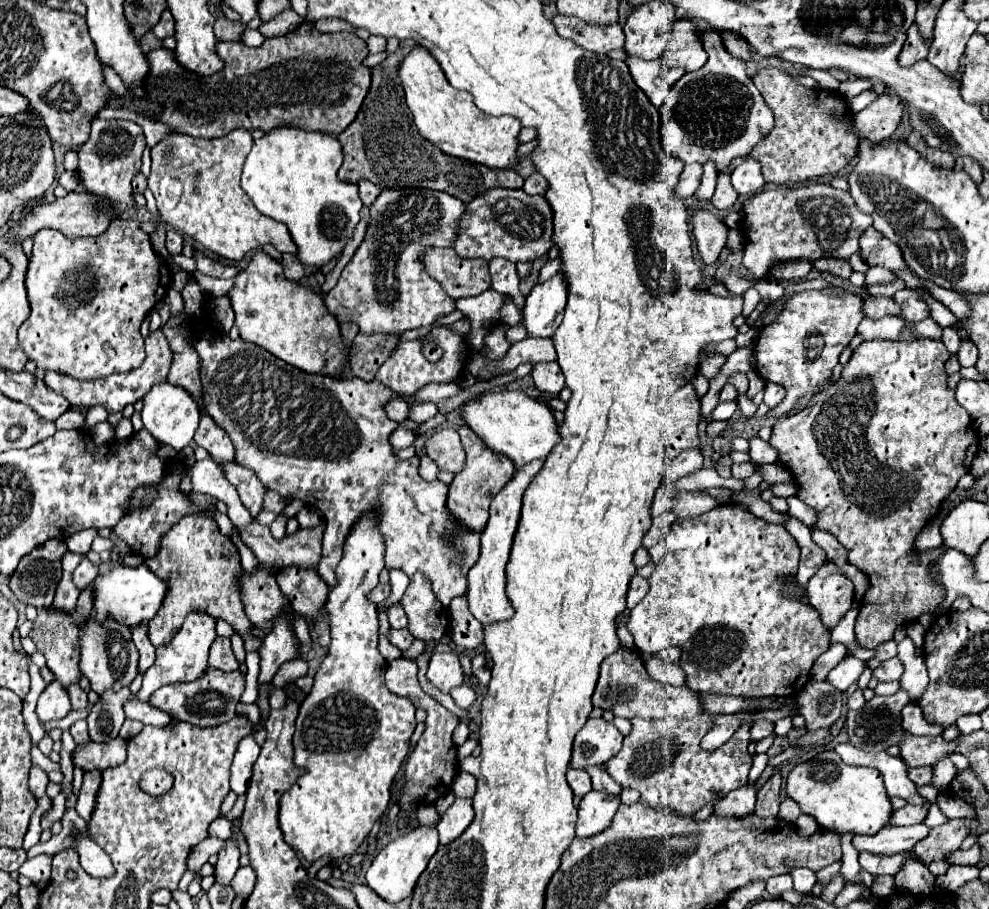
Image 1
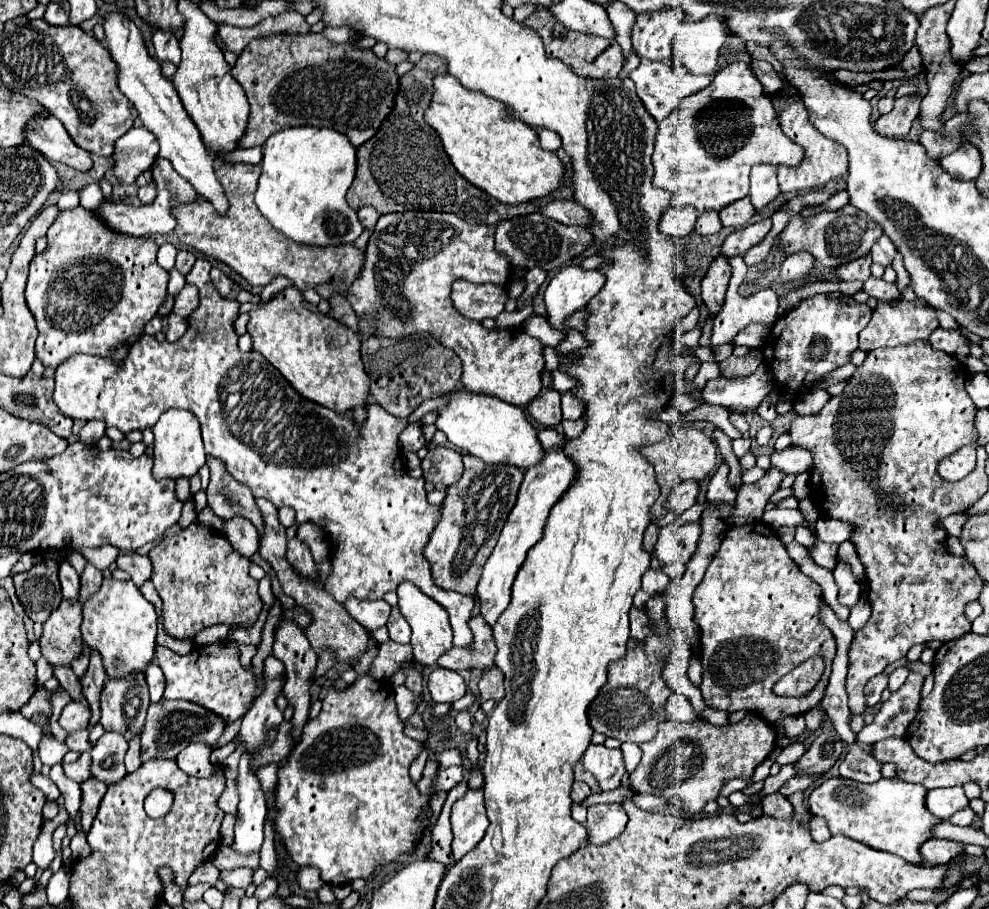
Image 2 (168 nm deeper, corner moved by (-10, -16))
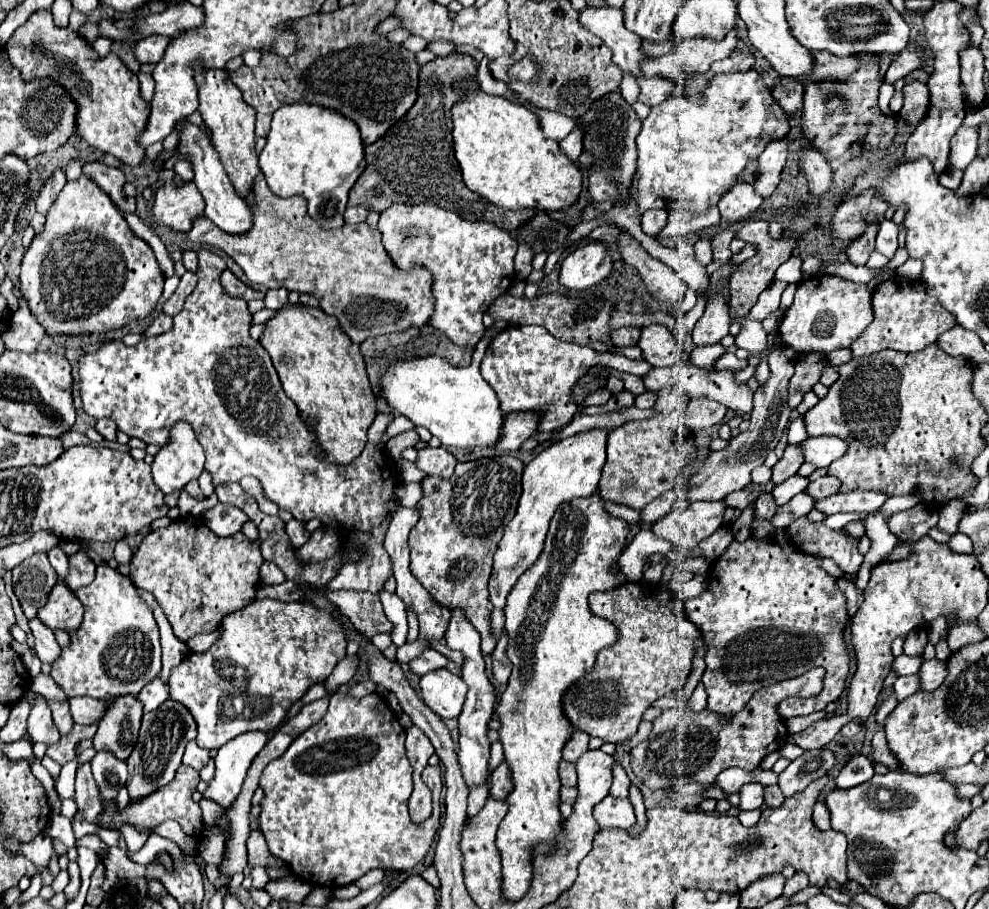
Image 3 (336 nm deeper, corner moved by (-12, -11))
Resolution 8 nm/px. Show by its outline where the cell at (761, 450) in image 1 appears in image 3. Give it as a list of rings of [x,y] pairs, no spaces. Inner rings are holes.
[[[807,437],[797,445],[807,463],[813,463],[817,469],[829,467],[833,459],[839,459],[845,453],[845,441],[837,437]]]

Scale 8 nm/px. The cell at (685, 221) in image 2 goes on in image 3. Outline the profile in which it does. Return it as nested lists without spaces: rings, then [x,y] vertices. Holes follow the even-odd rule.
[[[657,209],[657,211],[647,211],[641,219],[641,227],[647,235],[655,237],[665,225],[667,225],[667,219],[669,219],[669,213],[665,209]]]

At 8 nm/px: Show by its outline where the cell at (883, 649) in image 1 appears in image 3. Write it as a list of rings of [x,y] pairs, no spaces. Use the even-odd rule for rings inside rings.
[[[909,675],[909,677],[897,677],[895,681],[895,697],[897,701],[907,699],[909,695],[919,691],[919,683],[917,683],[917,675]]]

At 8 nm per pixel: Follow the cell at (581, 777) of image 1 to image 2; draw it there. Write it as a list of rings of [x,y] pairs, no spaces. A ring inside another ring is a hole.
[[[573,782],[573,788],[571,788],[571,800],[575,802],[575,804],[579,804],[583,798],[587,798],[591,794],[591,788],[587,786],[587,784],[583,784],[583,782]]]

